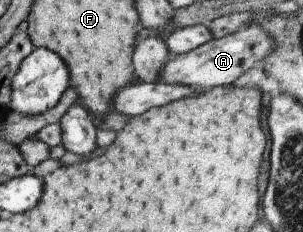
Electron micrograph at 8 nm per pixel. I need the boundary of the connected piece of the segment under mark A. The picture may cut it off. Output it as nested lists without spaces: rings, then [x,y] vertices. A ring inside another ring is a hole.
[[[251,23],[247,30],[231,33],[220,39],[212,38],[209,42],[199,45],[197,49],[180,55],[170,54],[160,70],[159,83],[192,87],[194,90],[231,85],[250,68],[261,66],[261,62],[273,49],[272,38],[259,24]]]

